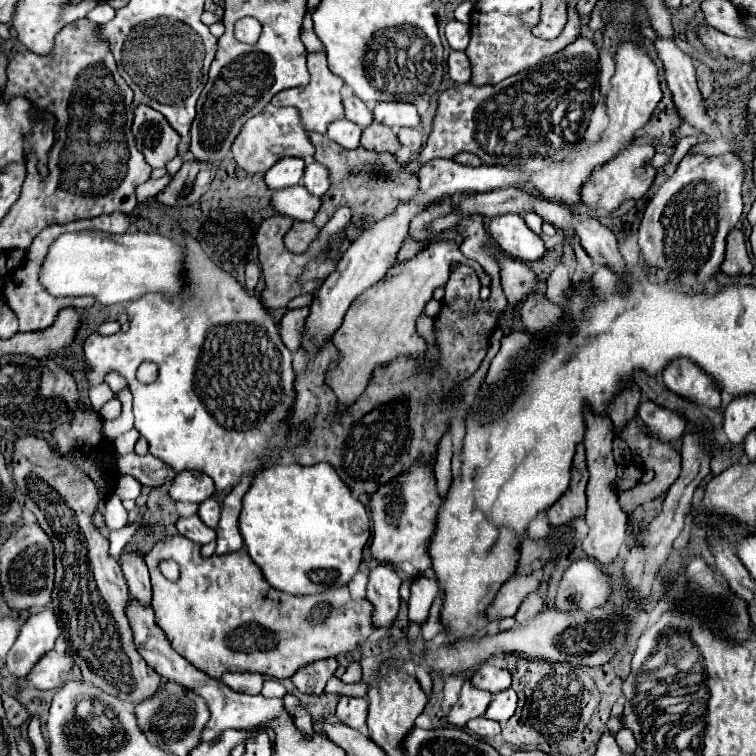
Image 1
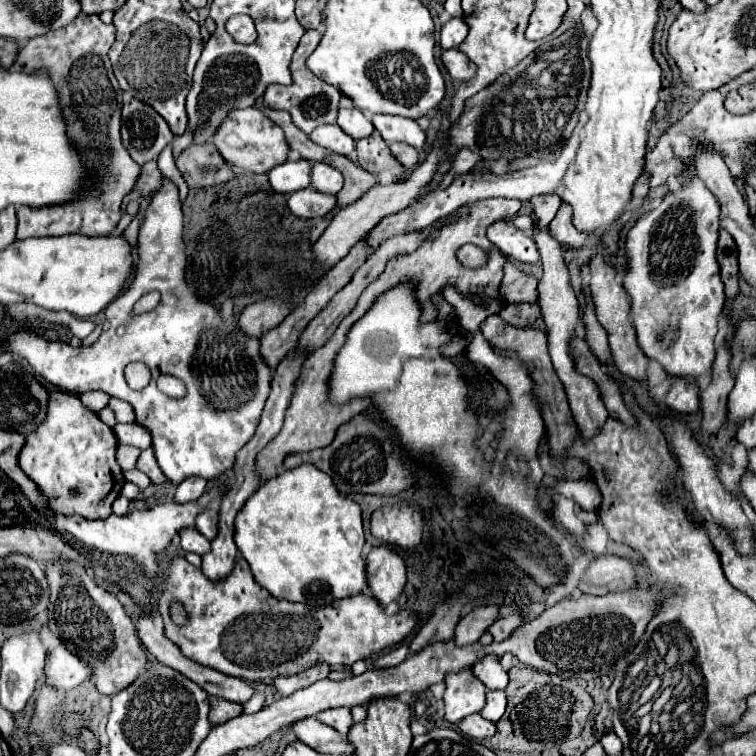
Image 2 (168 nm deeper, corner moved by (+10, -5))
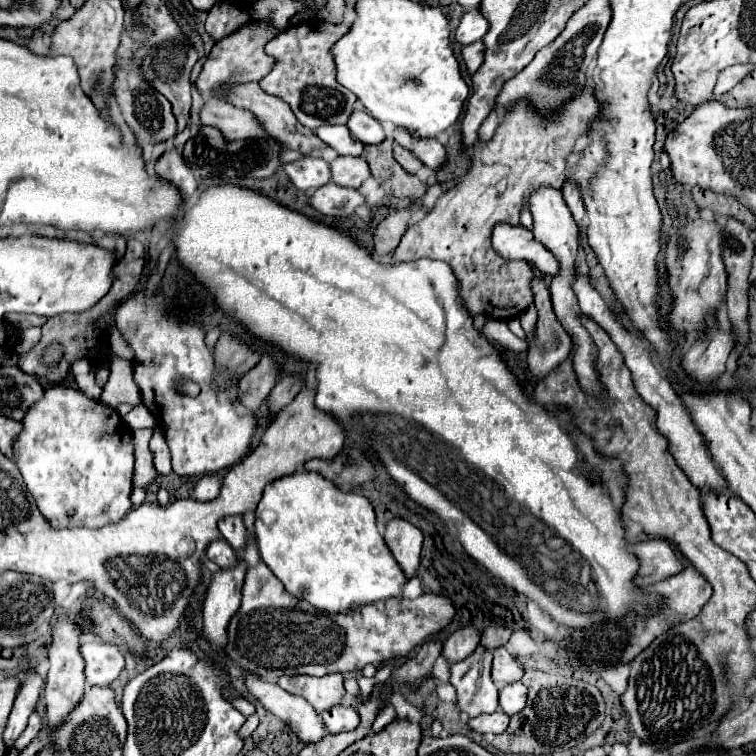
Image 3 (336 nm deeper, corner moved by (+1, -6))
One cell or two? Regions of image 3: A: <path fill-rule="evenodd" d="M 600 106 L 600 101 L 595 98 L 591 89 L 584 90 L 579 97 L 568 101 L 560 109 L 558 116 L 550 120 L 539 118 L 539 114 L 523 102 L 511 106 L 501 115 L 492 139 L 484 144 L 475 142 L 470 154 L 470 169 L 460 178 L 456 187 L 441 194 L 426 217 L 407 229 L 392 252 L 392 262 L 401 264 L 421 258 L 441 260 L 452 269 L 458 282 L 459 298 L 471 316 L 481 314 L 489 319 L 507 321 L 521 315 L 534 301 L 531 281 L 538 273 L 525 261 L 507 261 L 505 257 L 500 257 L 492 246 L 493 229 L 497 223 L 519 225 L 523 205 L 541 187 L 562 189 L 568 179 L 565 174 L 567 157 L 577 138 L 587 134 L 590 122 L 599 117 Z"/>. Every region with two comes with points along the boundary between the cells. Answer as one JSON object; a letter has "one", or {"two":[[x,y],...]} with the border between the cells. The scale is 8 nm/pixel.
{"A":"one"}

